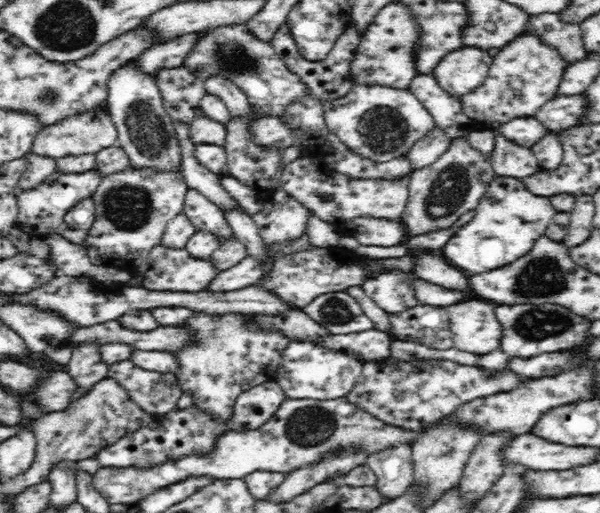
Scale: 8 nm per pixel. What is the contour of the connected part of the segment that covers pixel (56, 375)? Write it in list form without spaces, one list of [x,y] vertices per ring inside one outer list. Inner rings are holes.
[[[61,370],[53,371],[47,380],[44,380],[33,390],[31,398],[39,402],[39,406],[48,412],[63,411],[72,401],[72,395],[77,389],[77,382],[69,373]]]

